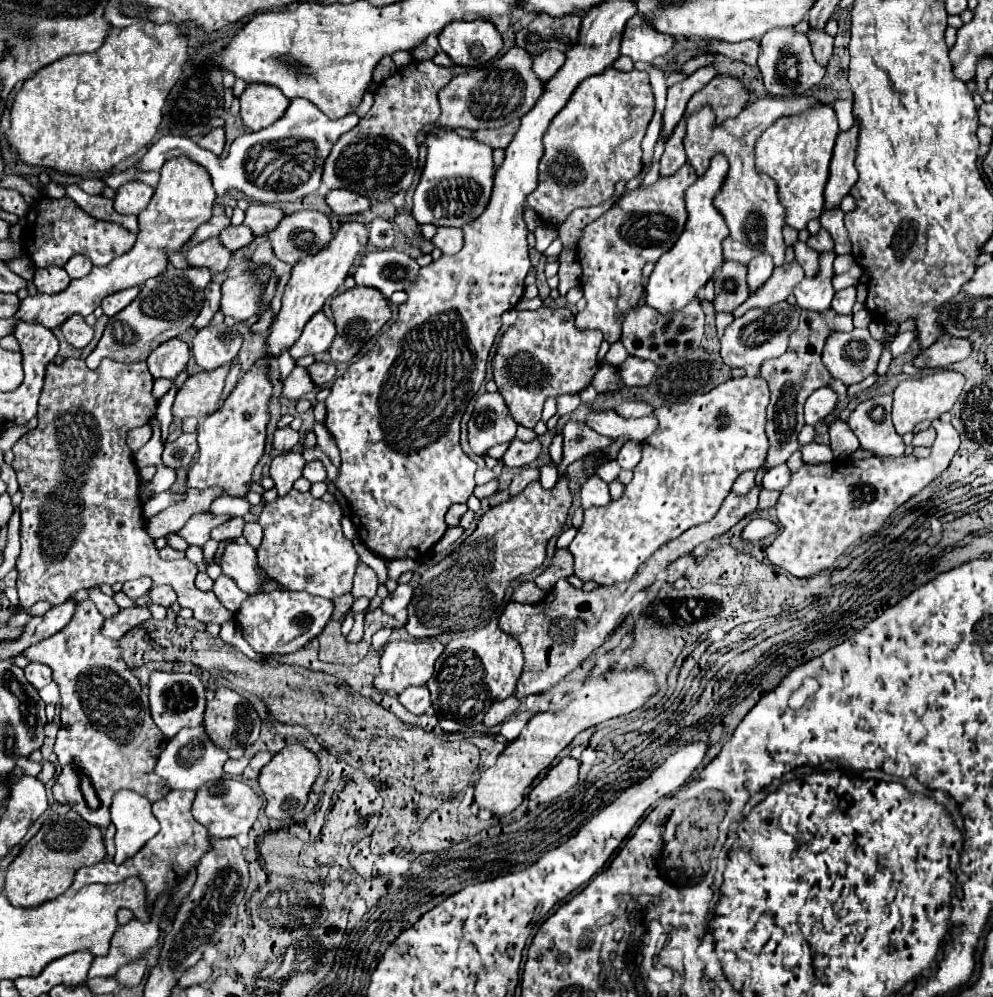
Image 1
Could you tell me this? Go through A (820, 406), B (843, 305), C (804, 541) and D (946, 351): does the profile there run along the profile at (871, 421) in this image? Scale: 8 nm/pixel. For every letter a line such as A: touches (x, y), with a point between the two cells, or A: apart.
A: apart
B: apart
C: touches (889, 455)
D: apart

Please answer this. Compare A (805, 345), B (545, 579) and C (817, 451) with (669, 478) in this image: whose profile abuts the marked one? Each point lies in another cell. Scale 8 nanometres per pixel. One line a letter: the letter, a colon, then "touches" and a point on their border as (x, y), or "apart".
A: touches (765, 416)
B: touches (572, 559)
C: apart

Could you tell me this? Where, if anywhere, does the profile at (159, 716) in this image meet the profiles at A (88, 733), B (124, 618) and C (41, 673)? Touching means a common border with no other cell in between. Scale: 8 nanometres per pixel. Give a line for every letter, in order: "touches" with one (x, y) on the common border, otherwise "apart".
A: touches (153, 719)
B: apart
C: apart

